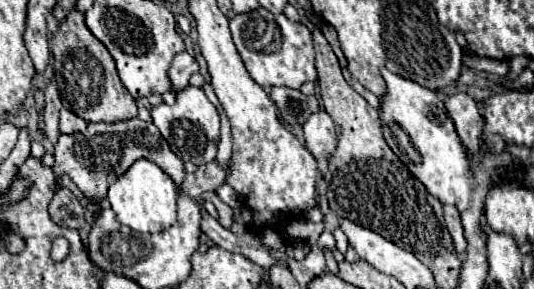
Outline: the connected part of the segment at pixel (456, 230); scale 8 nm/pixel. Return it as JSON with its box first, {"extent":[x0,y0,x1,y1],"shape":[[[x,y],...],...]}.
{"extent":[443,205,467,259],"shape":[[[443,205],[443,213],[445,213],[445,225],[453,237],[453,245],[455,245],[455,251],[459,255],[459,259],[465,257],[465,251],[467,251],[467,241],[465,241],[465,235],[463,235],[463,225],[461,225],[461,217],[459,217],[459,211],[455,205]]]}

